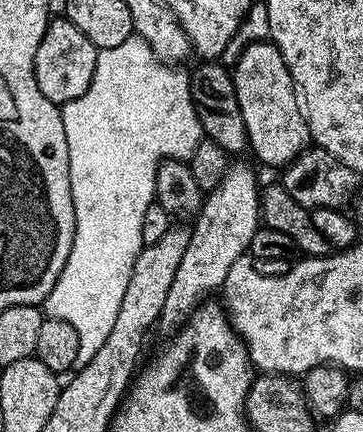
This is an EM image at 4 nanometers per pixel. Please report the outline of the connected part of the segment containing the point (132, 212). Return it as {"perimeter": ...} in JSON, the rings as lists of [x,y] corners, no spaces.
{"perimeter":[[[141,37],[120,41],[120,45],[115,47],[101,48],[88,89],[80,97],[61,104],[61,108],[64,134],[68,137],[76,229],[68,261],[64,261],[64,269],[48,293],[44,311],[49,318],[68,321],[68,325],[76,329],[80,349],[76,353],[74,365],[84,366],[92,361],[92,357],[96,357],[100,345],[108,341],[112,325],[116,325],[120,301],[124,301],[124,289],[128,289],[128,277],[132,277],[136,257],[144,246],[144,209],[155,202],[154,186],[160,162],[163,157],[189,160],[204,138],[204,132],[187,80],[182,80],[178,69],[163,61],[150,48],[148,41]]]}

